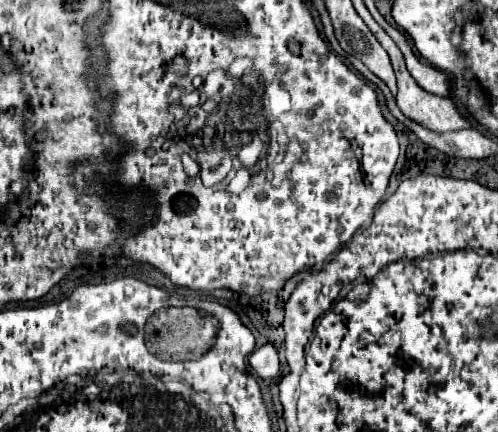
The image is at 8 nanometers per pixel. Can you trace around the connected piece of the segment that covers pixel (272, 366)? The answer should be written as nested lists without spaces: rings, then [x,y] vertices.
[[[264,344],[250,354],[250,366],[260,378],[276,378],[280,372],[278,350],[272,344]]]

